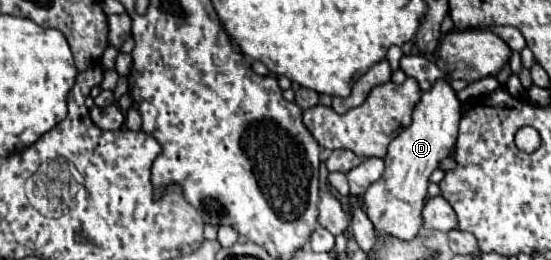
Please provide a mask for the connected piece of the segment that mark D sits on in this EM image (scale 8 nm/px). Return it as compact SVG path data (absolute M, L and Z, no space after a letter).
M437 79L437 83L433 83L433 87L429 91L421 93L421 99L415 103L413 115L411 115L411 125L405 127L391 143L389 143L389 151L385 157L385 171L381 175L381 179L377 183L373 183L367 193L365 193L365 207L367 207L367 215L373 221L375 229L379 235L395 235L403 241L413 239L417 235L417 231L423 227L423 219L421 219L421 209L425 205L425 197L427 197L427 185L429 185L429 175L437 169L439 161L445 159L455 141L457 141L457 129L459 129L459 119L461 119L461 101L457 97L457 91L451 87L449 79Z

